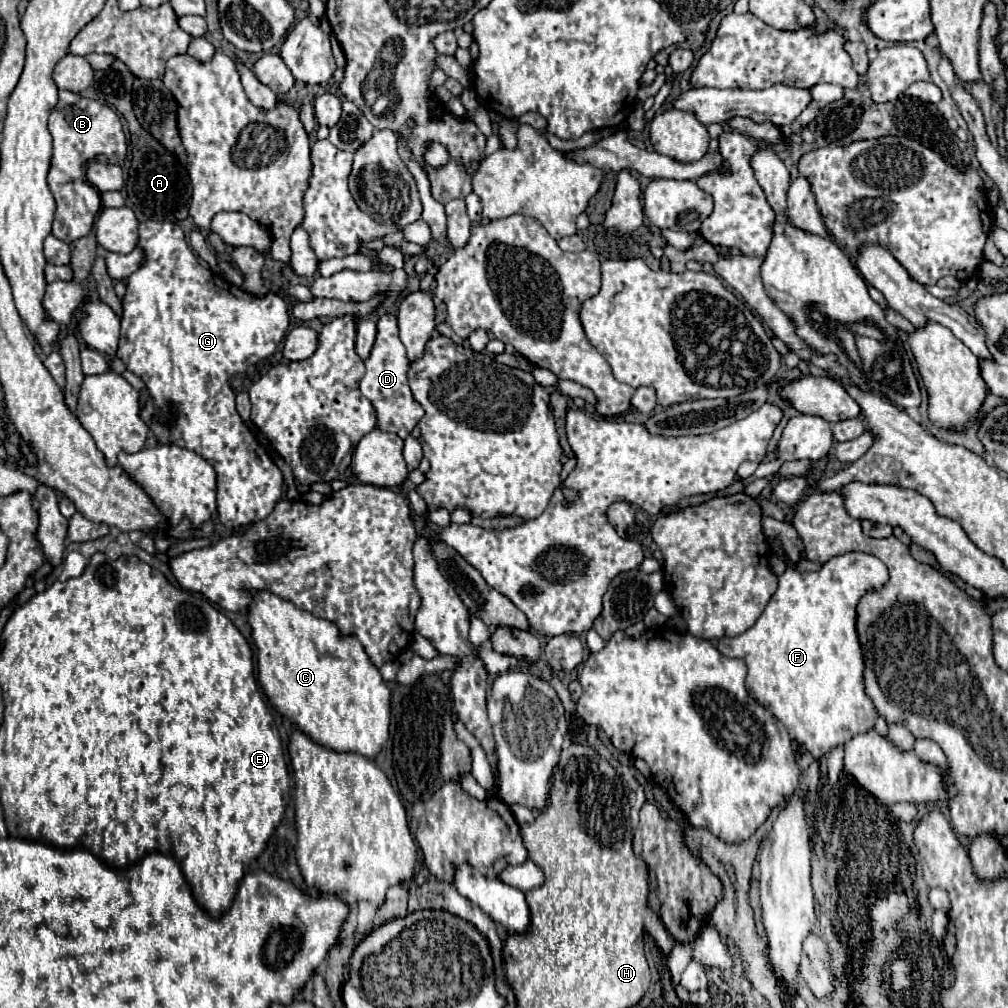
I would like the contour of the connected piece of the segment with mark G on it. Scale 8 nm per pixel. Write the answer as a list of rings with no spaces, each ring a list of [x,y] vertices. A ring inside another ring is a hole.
[[[144,221],[140,223],[140,237],[138,237],[138,247],[142,249],[144,253],[144,263],[138,271],[134,271],[128,281],[126,281],[126,295],[122,299],[122,335],[120,335],[120,347],[118,347],[118,357],[124,361],[124,365],[136,373],[144,383],[146,383],[146,389],[150,393],[150,399],[146,401],[144,405],[144,411],[142,411],[142,417],[146,421],[146,425],[150,427],[150,435],[154,435],[158,439],[158,443],[176,443],[176,445],[182,445],[186,449],[194,449],[198,455],[202,455],[206,461],[210,461],[210,465],[214,467],[216,471],[216,503],[218,503],[218,517],[220,517],[220,523],[234,529],[234,527],[242,527],[242,525],[250,525],[254,521],[260,521],[264,519],[276,505],[276,501],[280,499],[282,495],[282,473],[280,469],[274,465],[274,461],[266,455],[266,451],[258,445],[258,441],[254,439],[254,435],[250,433],[250,429],[244,425],[244,421],[240,419],[238,411],[236,411],[236,405],[234,405],[234,397],[236,393],[230,389],[230,377],[234,377],[236,373],[240,371],[246,371],[250,365],[270,357],[278,343],[282,341],[286,329],[288,329],[288,323],[290,323],[290,313],[288,313],[288,305],[284,301],[284,297],[280,295],[274,295],[274,293],[268,293],[264,297],[256,297],[248,291],[242,291],[240,287],[234,285],[234,293],[232,293],[232,285],[228,281],[222,281],[222,277],[214,277],[214,273],[208,269],[208,267],[202,267],[196,253],[186,245],[186,239],[184,239],[184,231],[176,225],[176,223],[170,223],[170,221]]]

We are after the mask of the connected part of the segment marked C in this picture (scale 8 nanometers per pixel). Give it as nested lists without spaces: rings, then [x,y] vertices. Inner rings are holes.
[[[264,589],[252,591],[246,613],[258,655],[258,679],[272,705],[316,743],[334,751],[354,751],[376,757],[388,741],[390,689],[382,681],[378,667],[370,663],[362,643],[350,635],[342,637],[332,621],[318,619],[310,611],[302,611],[294,603]]]

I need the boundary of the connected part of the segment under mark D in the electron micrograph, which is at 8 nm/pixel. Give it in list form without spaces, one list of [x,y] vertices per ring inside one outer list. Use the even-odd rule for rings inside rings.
[[[384,315],[378,319],[378,335],[370,351],[370,357],[366,359],[366,375],[360,381],[360,391],[366,399],[370,399],[370,403],[376,409],[378,427],[384,431],[392,431],[402,439],[406,439],[412,433],[412,429],[424,415],[422,405],[412,397],[408,387],[408,357],[398,337],[396,317],[392,315]]]

